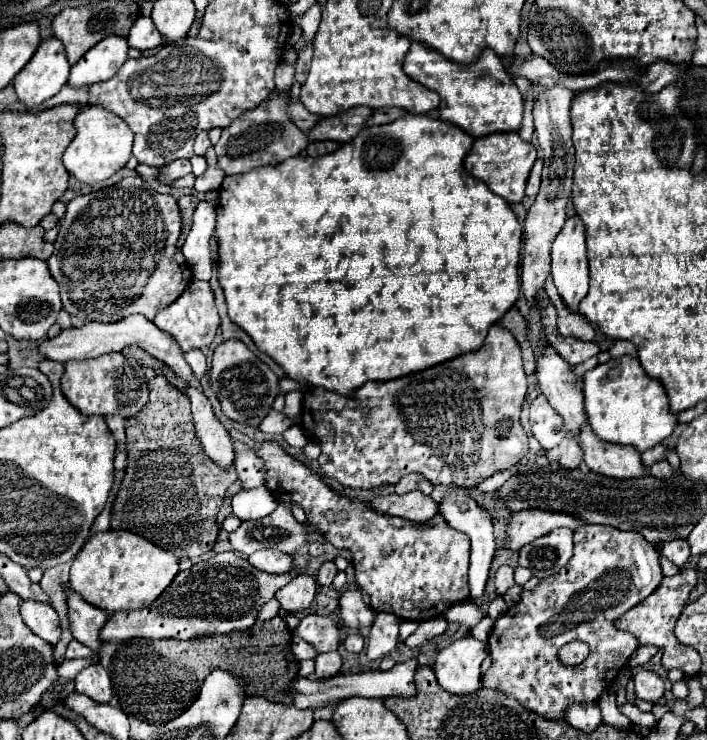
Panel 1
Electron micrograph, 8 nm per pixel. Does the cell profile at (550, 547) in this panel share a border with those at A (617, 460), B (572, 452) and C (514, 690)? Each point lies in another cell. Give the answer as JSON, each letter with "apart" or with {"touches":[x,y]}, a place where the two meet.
{"A":"apart","B":"apart","C":{"touches":[566,563]}}

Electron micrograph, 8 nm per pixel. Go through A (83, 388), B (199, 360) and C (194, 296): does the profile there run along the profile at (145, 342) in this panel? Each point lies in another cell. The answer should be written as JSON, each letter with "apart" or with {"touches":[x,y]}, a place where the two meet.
{"A":{"touches":[92,357]},"B":{"touches":[189,364]},"C":{"touches":[170,336]}}

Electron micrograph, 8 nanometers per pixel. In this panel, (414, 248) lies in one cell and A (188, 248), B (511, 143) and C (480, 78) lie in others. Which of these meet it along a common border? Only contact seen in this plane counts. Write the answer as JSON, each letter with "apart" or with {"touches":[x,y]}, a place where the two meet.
{"A":{"touches":[215,219]},"B":{"touches":[481,180]},"C":{"touches":[457,126]}}

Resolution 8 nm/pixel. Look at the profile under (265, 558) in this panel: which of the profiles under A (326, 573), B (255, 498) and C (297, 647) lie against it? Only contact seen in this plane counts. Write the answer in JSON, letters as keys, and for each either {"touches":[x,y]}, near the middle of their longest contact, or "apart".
{"A":"apart","B":"apart","C":"apart"}

